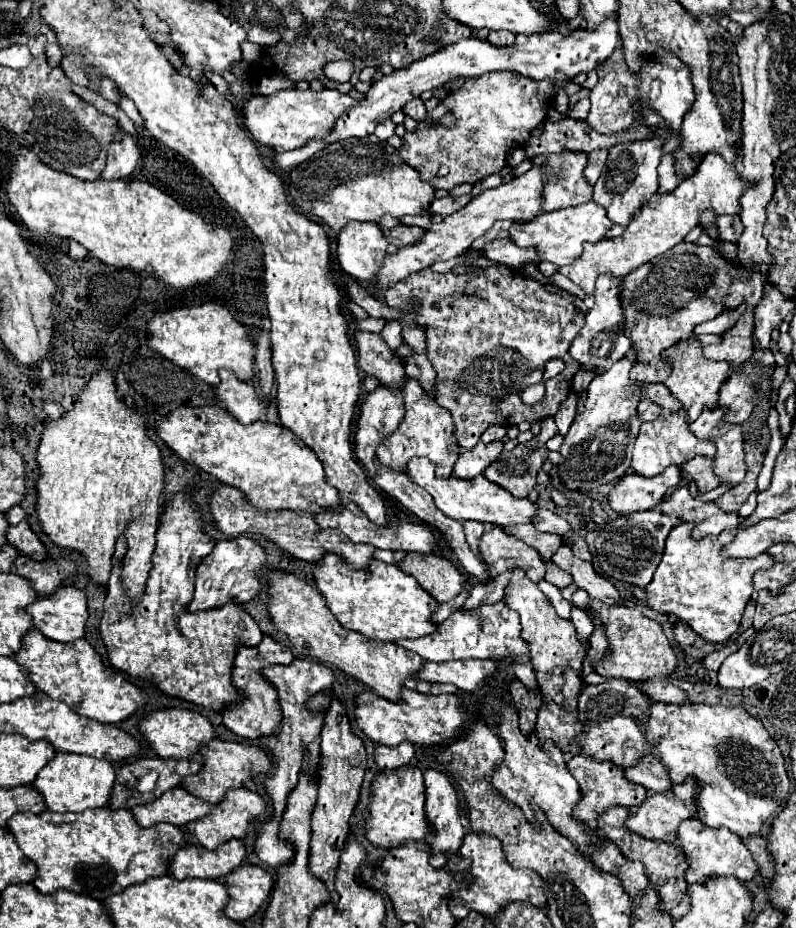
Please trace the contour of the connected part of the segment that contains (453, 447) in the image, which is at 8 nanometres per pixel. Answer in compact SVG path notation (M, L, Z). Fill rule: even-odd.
M407 378L407 382L403 384L401 396L403 396L403 404L405 404L403 424L399 424L399 428L381 442L381 446L377 450L379 462L385 464L385 466L389 466L389 468L393 468L393 470L397 470L397 472L403 472L405 466L407 466L407 462L413 456L425 456L425 458L429 458L435 464L437 476L441 476L441 478L451 476L453 464L455 464L461 448L457 446L457 440L453 436L453 418L451 418L449 410L445 410L443 406L439 406L419 386L419 382L411 380L411 378Z

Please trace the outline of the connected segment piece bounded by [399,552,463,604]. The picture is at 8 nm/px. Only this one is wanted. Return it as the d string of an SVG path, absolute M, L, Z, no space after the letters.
M409 552L399 568L413 576L419 586L427 590L439 604L449 602L463 590L461 572L441 556Z

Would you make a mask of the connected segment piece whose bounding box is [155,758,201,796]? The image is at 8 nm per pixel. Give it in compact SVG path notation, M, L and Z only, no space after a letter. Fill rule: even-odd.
M159 758L159 780L155 784L155 796L161 796L163 792L175 788L181 784L181 780L189 774L199 772L201 768L199 760L163 760Z

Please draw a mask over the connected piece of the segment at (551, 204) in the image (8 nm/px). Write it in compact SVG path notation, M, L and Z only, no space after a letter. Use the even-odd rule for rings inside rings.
M565 150L561 154L551 154L545 158L543 166L559 170L563 174L563 182L551 182L551 186L543 190L543 212L577 206L591 200L593 186L587 182L583 174L585 164L587 152Z

